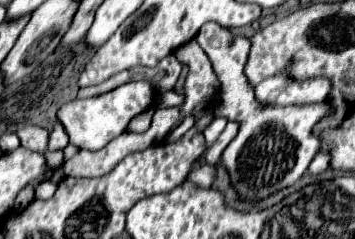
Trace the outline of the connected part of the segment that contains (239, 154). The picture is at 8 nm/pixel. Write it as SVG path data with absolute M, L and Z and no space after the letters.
M206 23L202 25L202 29L196 35L198 45L206 51L212 69L222 85L222 93L218 97L216 103L216 113L222 113L222 117L226 117L228 121L238 121L238 135L234 137L234 141L230 141L230 145L224 149L222 153L222 163L226 165L232 185L236 187L238 195L242 199L262 199L268 197L272 193L276 193L282 187L288 187L292 183L296 183L306 171L310 161L314 159L314 155L320 149L320 137L314 133L314 127L330 115L330 105L328 101L322 103L310 103L310 105L286 105L286 107L274 107L274 105L262 105L258 103L258 99L254 97L254 87L248 83L246 75L244 75L244 65L246 65L246 57L250 53L250 39L242 37L242 35L232 35L228 29L220 27L218 23Z

